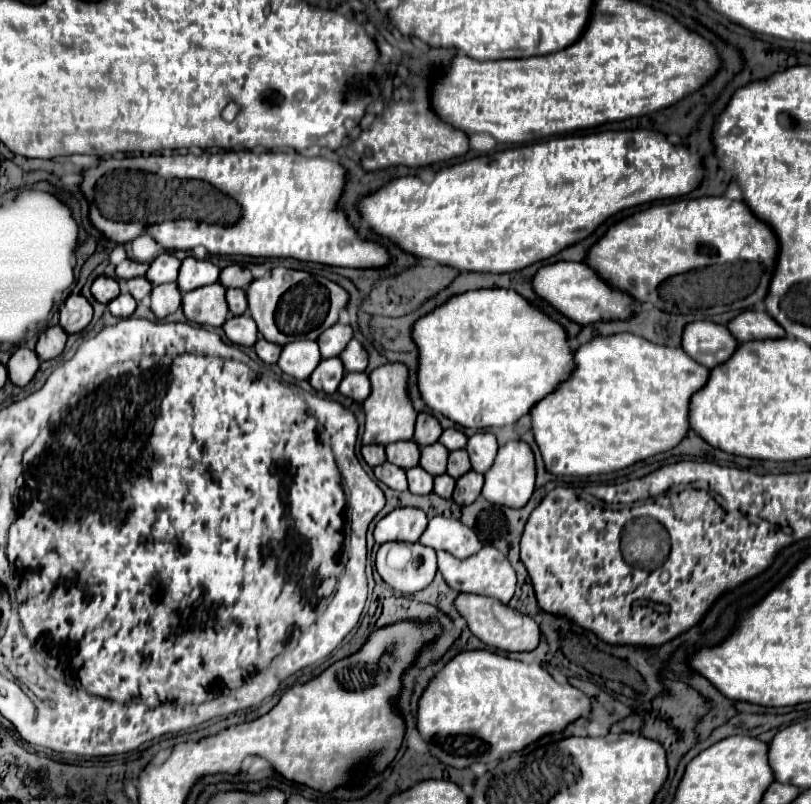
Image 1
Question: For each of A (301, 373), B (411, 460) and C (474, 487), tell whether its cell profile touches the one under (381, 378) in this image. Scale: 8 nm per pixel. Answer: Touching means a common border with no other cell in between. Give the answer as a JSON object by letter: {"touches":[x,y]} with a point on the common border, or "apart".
{"A":"apart","B":{"touches":[399,441]},"C":"apart"}

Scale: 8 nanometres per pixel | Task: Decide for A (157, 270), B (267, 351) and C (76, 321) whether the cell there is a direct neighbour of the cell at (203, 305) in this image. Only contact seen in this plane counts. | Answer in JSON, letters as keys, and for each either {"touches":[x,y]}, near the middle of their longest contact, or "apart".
{"A":"apart","B":"apart","C":"apart"}

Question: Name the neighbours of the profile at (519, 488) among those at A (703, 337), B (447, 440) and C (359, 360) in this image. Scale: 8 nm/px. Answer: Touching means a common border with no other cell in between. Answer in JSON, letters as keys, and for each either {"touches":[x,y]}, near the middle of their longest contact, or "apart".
{"A":"apart","B":"apart","C":"apart"}

